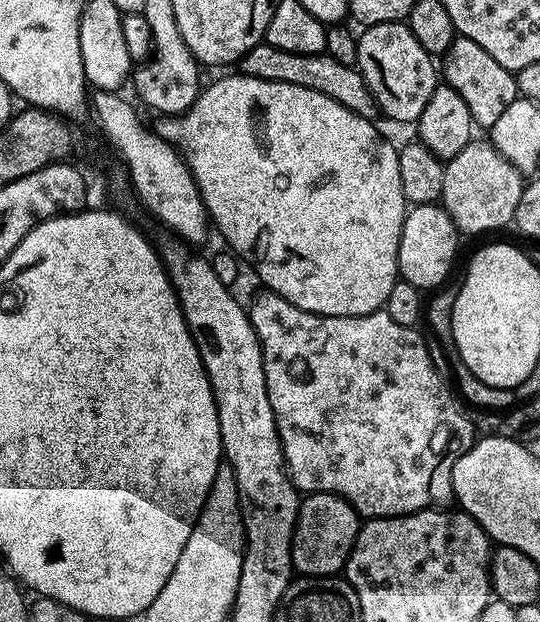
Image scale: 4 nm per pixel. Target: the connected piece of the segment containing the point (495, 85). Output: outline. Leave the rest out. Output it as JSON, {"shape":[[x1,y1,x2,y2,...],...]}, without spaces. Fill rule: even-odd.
{"shape":[[455,38,454,44,446,50,444,62,446,62,445,83,452,89,456,89,460,97,464,97,464,102,467,103,475,124,479,128,494,127,496,121,500,121,504,109,508,109,508,105,512,105,512,101,519,98,515,72,504,69,500,61,488,57,488,53,484,53,484,49,476,45,476,41]]}

